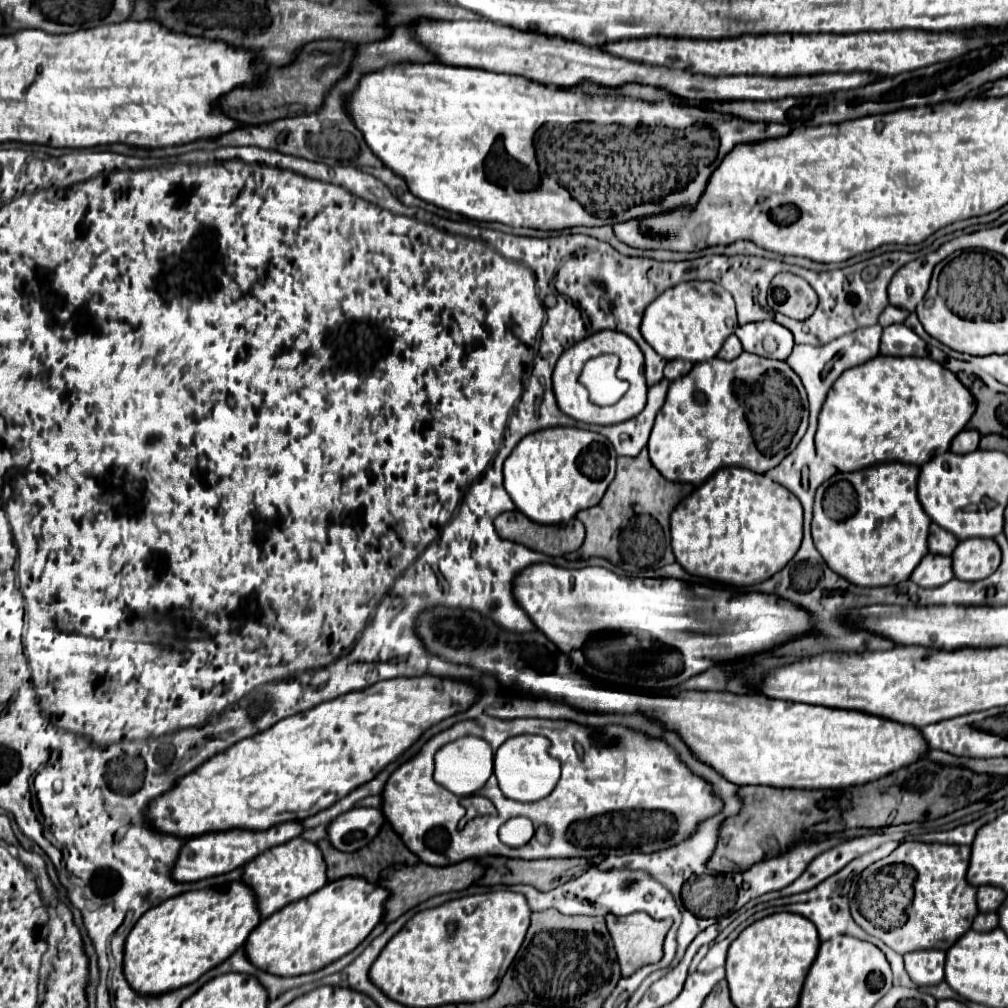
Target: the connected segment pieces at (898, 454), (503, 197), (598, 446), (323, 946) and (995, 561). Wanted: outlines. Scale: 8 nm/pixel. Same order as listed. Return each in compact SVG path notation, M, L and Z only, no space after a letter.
M883 357L847 369L831 387L817 423L815 449L817 455L835 465L843 473L859 471L877 463L899 461L911 465L923 465L931 457L949 451L951 439L967 425L975 413L975 399L955 373L945 369L933 359L921 357Z
M427 63L427 65L393 65L393 67L385 67L383 71L377 73L369 73L361 79L359 87L355 89L355 93L351 95L349 103L347 103L347 111L351 111L351 119L355 121L355 125L363 131L365 141L369 143L369 147L373 149L373 153L391 169L395 171L399 177L403 177L411 189L411 193L427 203L433 203L437 207L443 207L447 211L459 213L463 217L475 219L475 221L497 221L509 227L529 227L529 229L543 229L543 231L559 231L559 229L569 229L569 227L577 227L577 225L585 225L585 227L595 227L595 223L599 223L599 217L595 215L587 215L587 211L583 211L581 203L575 203L575 199L571 199L571 193L555 179L545 179L545 175L539 171L539 163L535 163L535 151L531 151L531 139L535 137L535 131L543 125L543 123L559 123L559 125L571 125L571 123L579 123L579 121L595 121L595 123L645 123L645 125L665 125L665 127L673 127L673 129L685 129L689 125L711 125L717 133L719 133L719 153L715 159L709 161L697 161L695 165L687 167L695 167L695 171L691 171L691 187L687 187L687 191L683 191L683 195L679 195L679 199L675 199L675 203L671 203L671 211L679 209L679 207L695 207L695 203L699 203L699 195L703 195L703 187L707 187L707 179L711 177L711 173L715 171L715 167L723 161L723 157L739 143L759 143L765 139L777 139L789 133L789 127L783 123L751 123L745 119L739 119L735 115L725 115L725 113L717 113L717 111L709 111L697 103L647 103L643 99L627 99L627 97L619 97L619 95L605 95L605 97L595 97L595 95L583 95L579 91L573 89L559 89L559 87L547 87L543 83L535 83L531 79L523 79L517 75L499 75L499 73L489 73L483 69L469 69L469 67L451 67L445 63Z
M549 427L525 435L503 465L505 491L515 507L535 523L553 525L569 521L581 509L589 509L601 501L609 483L615 477L615 449L607 437L575 427Z
M345 877L339 881L331 881L323 889L311 893L309 897L283 907L279 913L271 917L265 917L259 923L259 927L255 927L255 931L247 937L247 943L243 945L245 957L257 969L277 977L293 977L293 975L319 971L321 967L333 963L341 955L347 955L349 951L353 951L371 933L371 929L383 917L383 903L387 901L387 893L389 891L385 891L385 887L371 885L361 877Z
M965 539L959 541L951 559L957 579L979 581L995 573L1001 563L1001 551L993 539Z

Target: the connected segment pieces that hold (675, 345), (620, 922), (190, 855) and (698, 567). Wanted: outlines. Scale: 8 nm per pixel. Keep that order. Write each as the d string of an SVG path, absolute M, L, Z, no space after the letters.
M687 281L667 289L651 305L647 305L641 321L641 335L667 361L687 359L699 363L713 359L735 327L735 301L721 285L711 281Z
M631 913L627 917L617 917L617 915L607 915L605 917L609 935L613 939L615 945L615 953L617 953L617 961L621 965L621 975L631 975L635 973L639 967L655 963L663 957L663 939L671 927L671 919L651 919L647 913Z
M291 821L291 823L275 825L267 831L243 831L243 829L235 831L233 829L233 831L205 833L205 835L193 837L183 845L183 851L179 851L179 859L175 861L175 867L171 869L171 875L173 875L171 879L175 879L177 883L193 883L193 881L201 881L201 879L229 873L237 867L243 867L251 859L255 859L259 853L263 853L275 845L283 845L301 833L303 833L301 823Z
M741 467L719 469L695 493L691 493L685 501L681 501L675 507L675 511L671 513L671 547L673 547L677 563L685 571L689 571L691 575L705 577L705 579L719 581L719 583L727 583L727 585L757 585L757 583L763 583L765 579L769 579L771 575L775 575L777 571L781 571L793 559L793 555L797 553L797 549L801 545L801 539L803 539L803 507L795 505L795 495L793 493L785 493L785 491L787 491L785 487L779 483L775 483L775 481L771 481L771 479L767 479L765 475L759 475L759 473L753 473L753 471L745 471Z

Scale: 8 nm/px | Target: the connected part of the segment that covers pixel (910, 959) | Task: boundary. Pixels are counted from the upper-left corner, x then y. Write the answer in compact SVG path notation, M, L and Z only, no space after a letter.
M937 949L913 951L905 955L905 971L915 985L937 985L943 981L945 953Z

